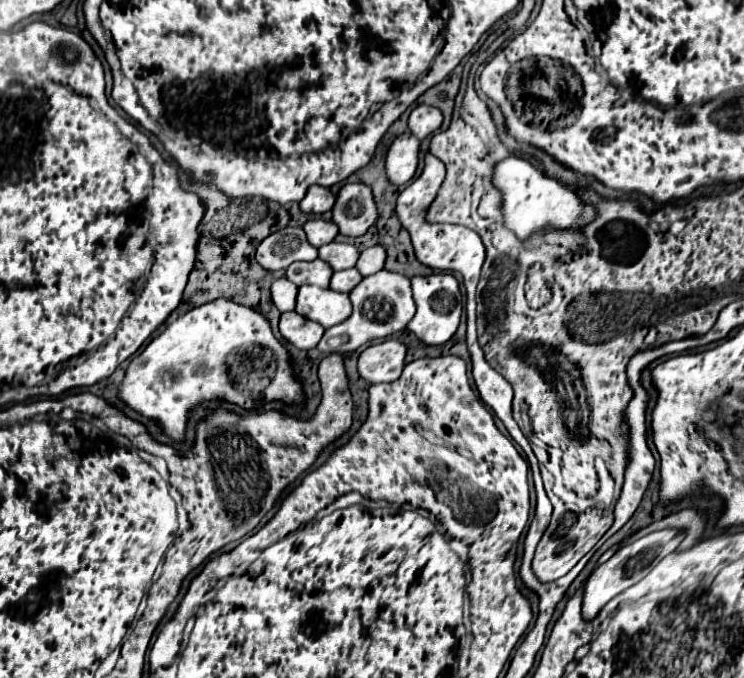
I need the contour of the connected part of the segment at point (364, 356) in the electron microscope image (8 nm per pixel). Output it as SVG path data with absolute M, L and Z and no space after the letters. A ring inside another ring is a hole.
M384 340L368 346L358 358L358 372L372 384L394 382L404 368L406 346L398 340Z

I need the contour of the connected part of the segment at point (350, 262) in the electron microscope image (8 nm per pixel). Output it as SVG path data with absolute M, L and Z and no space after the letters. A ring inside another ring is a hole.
M330 242L318 248L318 252L320 252L320 258L328 262L334 270L346 270L356 266L356 260L360 256L360 252L352 244L336 244L336 242Z

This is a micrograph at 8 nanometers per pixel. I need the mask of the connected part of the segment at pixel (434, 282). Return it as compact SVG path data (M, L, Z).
M432 274L432 276L416 276L412 278L412 290L416 300L416 316L410 320L408 330L412 330L426 344L444 344L458 330L462 316L462 294L458 282L452 274Z

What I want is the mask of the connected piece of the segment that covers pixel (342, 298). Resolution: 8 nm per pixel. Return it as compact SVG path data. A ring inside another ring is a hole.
M300 286L296 312L304 318L320 322L324 328L344 322L352 314L352 302L348 294L318 288L318 286Z

